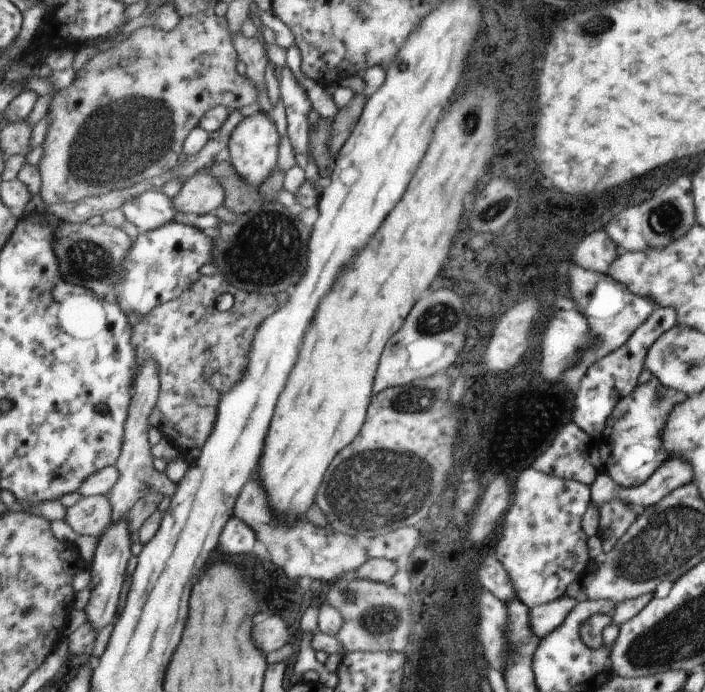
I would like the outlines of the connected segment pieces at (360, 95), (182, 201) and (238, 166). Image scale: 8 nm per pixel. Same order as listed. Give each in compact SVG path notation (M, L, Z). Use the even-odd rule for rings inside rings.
M357 74L355 76L349 76L347 82L351 82L353 98L333 118L335 122L333 122L331 140L329 140L329 150L331 150L333 156L341 150L341 146L345 144L345 140L349 138L349 134L353 132L353 128L355 128L361 112L363 112L363 106L367 102L367 94L369 94L367 90L363 92L363 78L359 78Z
M195 174L183 182L179 194L171 200L177 212L205 216L215 214L215 210L223 206L225 192L219 180L211 174Z
M257 112L255 116L243 118L235 130L231 132L229 138L229 156L227 160L233 164L235 172L251 186L261 186L263 180L267 176L271 176L269 172L275 166L275 156L277 156L277 132L273 122L269 120L269 116L265 112Z

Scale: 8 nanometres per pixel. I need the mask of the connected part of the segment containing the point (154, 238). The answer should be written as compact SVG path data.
M169 222L157 230L143 232L135 238L127 258L123 260L121 282L111 300L121 302L121 310L125 314L133 312L147 316L153 308L173 302L185 290L189 290L199 278L199 268L207 264L211 256L211 238L195 226Z

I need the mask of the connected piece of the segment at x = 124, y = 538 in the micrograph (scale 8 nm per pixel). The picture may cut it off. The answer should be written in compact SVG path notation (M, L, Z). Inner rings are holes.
M119 518L113 522L113 526L103 534L99 536L101 542L99 542L99 548L95 552L95 560L91 562L91 598L89 598L89 604L85 606L87 614L89 614L89 622L95 624L97 632L101 628L105 628L109 622L113 622L113 616L115 616L115 610L117 610L117 600L119 600L119 590L121 590L121 584L125 580L125 572L127 572L127 560L131 556L129 548L129 526L127 526L127 520L125 518Z

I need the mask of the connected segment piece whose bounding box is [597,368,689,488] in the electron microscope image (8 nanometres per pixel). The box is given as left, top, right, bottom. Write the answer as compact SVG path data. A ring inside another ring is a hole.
M647 368L637 376L637 384L629 396L623 396L613 404L615 408L607 416L605 430L597 440L599 448L599 464L609 478L621 488L637 488L641 486L667 458L667 450L663 448L663 440L659 438L671 410L677 404L683 404L689 396L675 388L665 388Z

